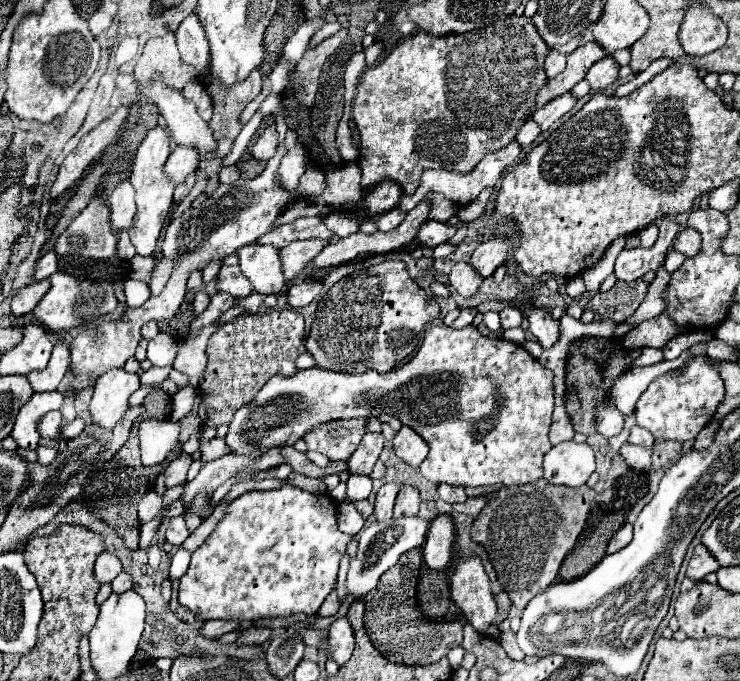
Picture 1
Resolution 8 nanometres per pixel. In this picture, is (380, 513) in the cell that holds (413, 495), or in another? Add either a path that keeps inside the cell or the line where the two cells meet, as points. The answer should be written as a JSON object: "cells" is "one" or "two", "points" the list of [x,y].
{"cells":"two","points":[[393,517],[395,500],[397,494],[399,493],[400,487]]}

